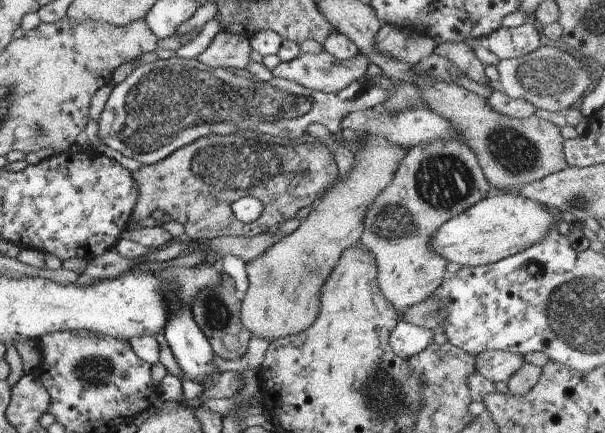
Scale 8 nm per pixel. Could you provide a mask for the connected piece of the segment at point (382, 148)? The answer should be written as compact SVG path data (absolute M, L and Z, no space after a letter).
M364 133L360 138L361 147L354 153L353 166L349 173L344 178L336 177L332 187L328 187L328 191L310 205L309 213L301 219L300 225L292 233L273 243L256 259L245 263L248 288L244 295L240 295L240 323L253 337L262 337L272 342L280 337L296 335L313 322L320 307L320 287L326 283L326 279L334 271L342 250L359 243L362 229L364 229L362 221L364 221L368 206L372 205L376 195L392 181L400 161L408 153L408 149L390 145L382 135Z

